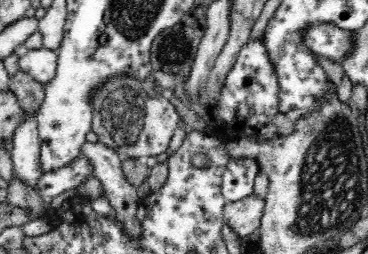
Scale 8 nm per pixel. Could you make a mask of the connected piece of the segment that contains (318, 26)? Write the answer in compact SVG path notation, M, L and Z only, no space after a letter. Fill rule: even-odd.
M315 22L301 30L301 41L312 52L339 62L351 48L351 31L339 28L332 22Z

